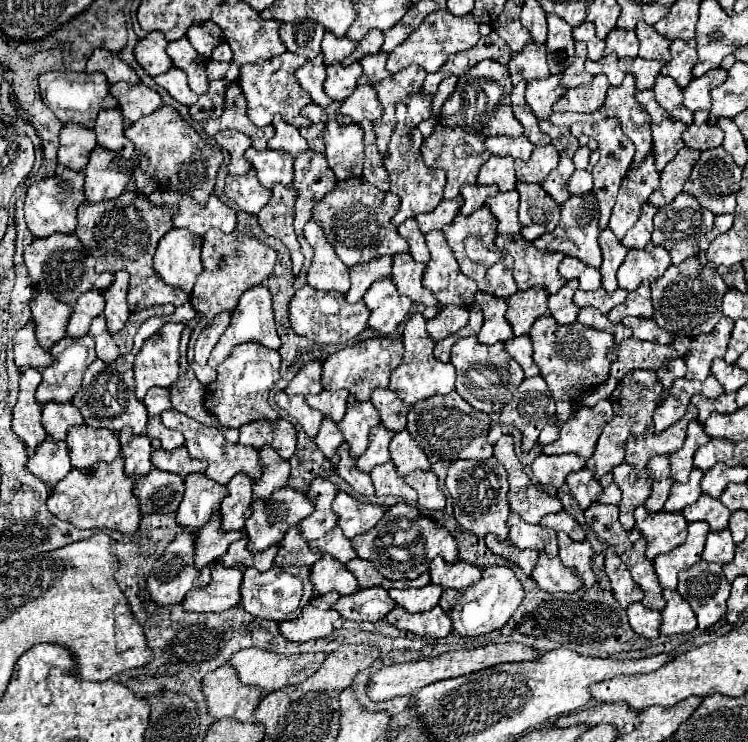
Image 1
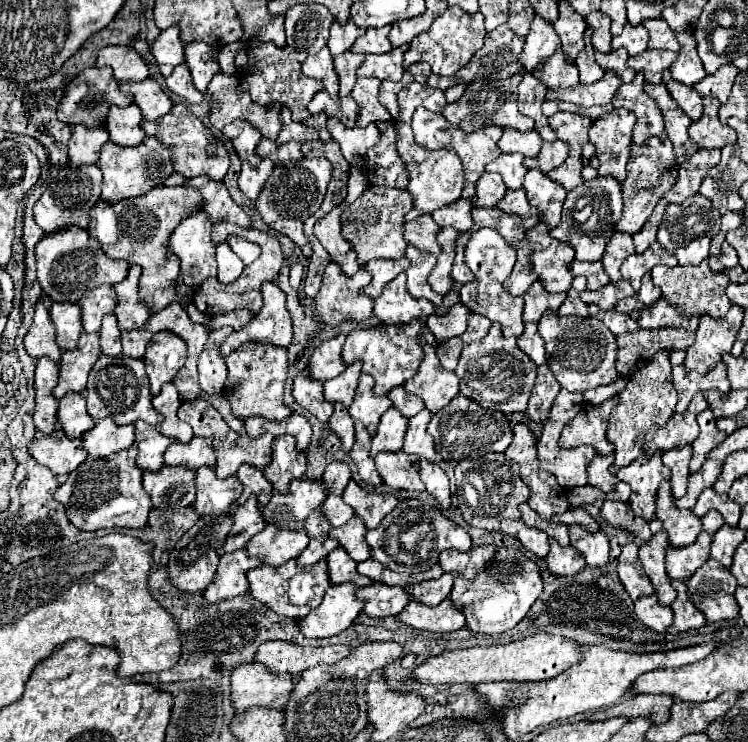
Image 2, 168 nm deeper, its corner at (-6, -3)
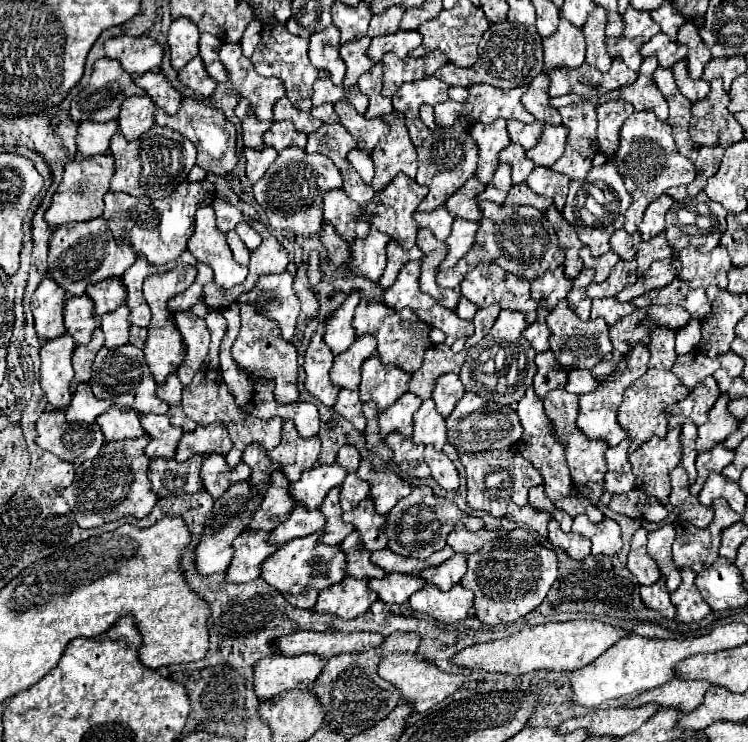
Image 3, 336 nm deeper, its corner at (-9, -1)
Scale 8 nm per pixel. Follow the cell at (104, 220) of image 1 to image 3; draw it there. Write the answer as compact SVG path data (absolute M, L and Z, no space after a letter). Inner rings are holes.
M207 179L179 185L167 199L153 201L145 197L133 197L127 193L105 195L105 221L117 239L125 239L137 253L145 255L151 265L165 265L175 261L185 249L187 241L193 235L195 211L203 205L211 205L215 199L215 185Z

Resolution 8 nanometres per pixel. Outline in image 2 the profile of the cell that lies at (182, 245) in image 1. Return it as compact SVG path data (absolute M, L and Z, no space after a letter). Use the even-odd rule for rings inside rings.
M204 211L186 217L170 235L168 249L182 263L182 283L198 289L200 283L216 275L216 247L210 241L212 225Z

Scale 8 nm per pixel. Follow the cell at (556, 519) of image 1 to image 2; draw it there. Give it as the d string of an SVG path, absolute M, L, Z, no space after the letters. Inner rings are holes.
M572 507L568 509L566 513L562 515L554 515L552 519L554 523L566 523L566 525L572 525L572 523L580 523L582 527L586 527L586 531L598 531L598 523L582 509L582 507Z

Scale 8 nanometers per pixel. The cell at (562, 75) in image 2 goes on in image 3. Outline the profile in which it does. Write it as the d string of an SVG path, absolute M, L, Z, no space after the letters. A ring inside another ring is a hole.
M559 21L557 33L543 39L545 67L579 67L585 61L583 31L569 21Z

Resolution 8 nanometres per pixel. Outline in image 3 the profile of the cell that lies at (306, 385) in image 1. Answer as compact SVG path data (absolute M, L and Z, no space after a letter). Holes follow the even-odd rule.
M359 291L349 293L347 299L343 301L343 305L333 313L333 319L327 323L325 343L331 347L331 351L335 355L343 353L355 341L355 329L353 329L351 321L353 321L353 313L355 313L359 299L361 299Z

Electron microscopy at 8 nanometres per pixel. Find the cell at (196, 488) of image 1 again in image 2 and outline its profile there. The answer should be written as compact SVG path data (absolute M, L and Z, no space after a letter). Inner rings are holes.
M202 467L196 471L196 501L192 507L198 517L222 515L222 511L232 509L232 503L240 497L240 493L242 483L236 475L218 479L210 467Z

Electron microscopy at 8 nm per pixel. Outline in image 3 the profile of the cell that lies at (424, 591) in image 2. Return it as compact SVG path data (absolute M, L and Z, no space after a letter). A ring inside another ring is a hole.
M455 553L449 561L443 561L437 567L427 567L421 571L421 577L427 579L427 583L439 587L441 591L451 589L461 581L467 569L467 557L463 553Z

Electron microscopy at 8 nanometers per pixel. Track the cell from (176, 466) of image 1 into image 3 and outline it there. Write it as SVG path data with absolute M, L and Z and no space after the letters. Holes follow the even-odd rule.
M221 423L199 425L195 431L183 433L183 437L177 445L175 459L185 461L195 453L201 453L201 455L223 453L223 455L227 455L231 445L233 445L233 441L231 441L225 425L221 425Z

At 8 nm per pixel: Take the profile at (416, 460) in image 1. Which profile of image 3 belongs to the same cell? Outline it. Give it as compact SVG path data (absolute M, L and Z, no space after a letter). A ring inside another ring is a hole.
M425 399L413 419L415 419L413 441L423 445L435 445L435 449L443 449L447 441L447 427L445 419L437 413L433 405L433 399Z

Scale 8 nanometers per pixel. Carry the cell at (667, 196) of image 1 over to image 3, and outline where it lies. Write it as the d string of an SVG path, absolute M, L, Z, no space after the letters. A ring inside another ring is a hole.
M701 147L699 149L699 157L695 161L695 171L697 177L693 183L689 183L687 187L675 187L669 189L669 195L675 195L675 199L685 199L685 197L695 197L697 193L701 193L707 185L707 179L713 177L719 169L719 163L723 159L723 147Z

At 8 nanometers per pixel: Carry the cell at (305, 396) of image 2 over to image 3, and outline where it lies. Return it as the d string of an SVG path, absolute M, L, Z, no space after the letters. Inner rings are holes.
M331 313L325 317L325 321L313 333L311 343L307 347L307 353L305 353L303 367L305 367L305 373L307 373L307 381L305 381L307 391L313 393L323 405L331 407L331 405L335 405L339 389L329 379L329 369L333 365L333 353L323 341L325 323L329 321L329 317L331 317Z

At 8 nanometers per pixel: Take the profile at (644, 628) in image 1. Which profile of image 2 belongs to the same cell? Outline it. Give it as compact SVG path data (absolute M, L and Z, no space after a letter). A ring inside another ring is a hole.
M656 595L640 597L634 605L636 605L636 615L638 615L638 619L640 619L646 627L650 627L650 629L656 631L656 633L666 633L666 629L668 629L670 623L672 623L672 617L674 617L670 607L658 605Z

